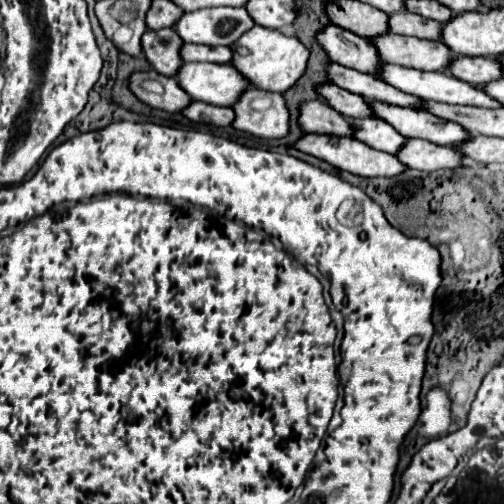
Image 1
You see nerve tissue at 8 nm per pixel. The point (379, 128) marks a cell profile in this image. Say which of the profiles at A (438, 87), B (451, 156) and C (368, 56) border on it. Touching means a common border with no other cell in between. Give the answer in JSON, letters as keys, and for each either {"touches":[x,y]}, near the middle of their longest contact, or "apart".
{"A":"apart","B":{"touches":[403,146]},"C":"apart"}

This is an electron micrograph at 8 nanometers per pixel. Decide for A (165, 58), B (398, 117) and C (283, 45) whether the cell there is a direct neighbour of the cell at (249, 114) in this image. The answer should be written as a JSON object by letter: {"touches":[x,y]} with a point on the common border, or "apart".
{"A":"apart","B":"apart","C":{"touches":[266,89]}}

